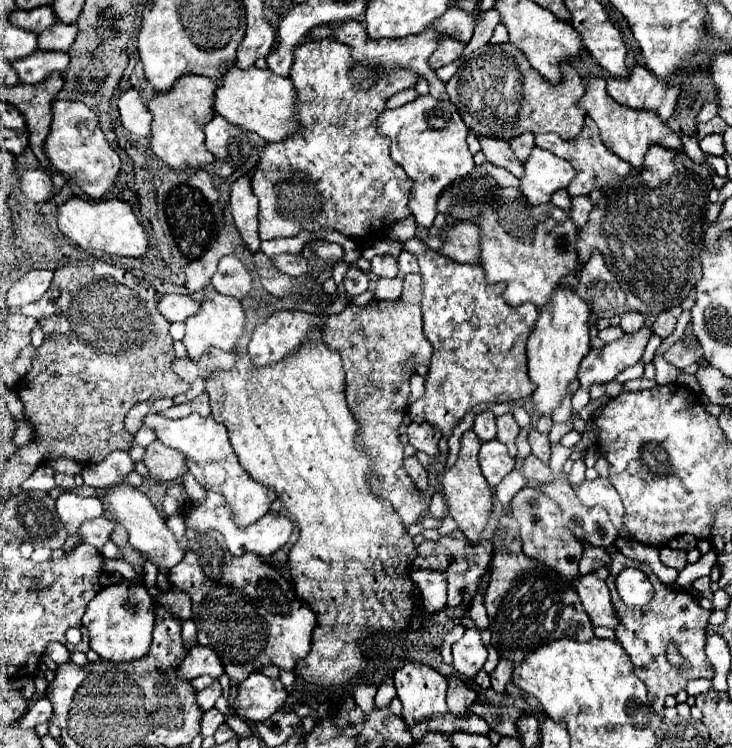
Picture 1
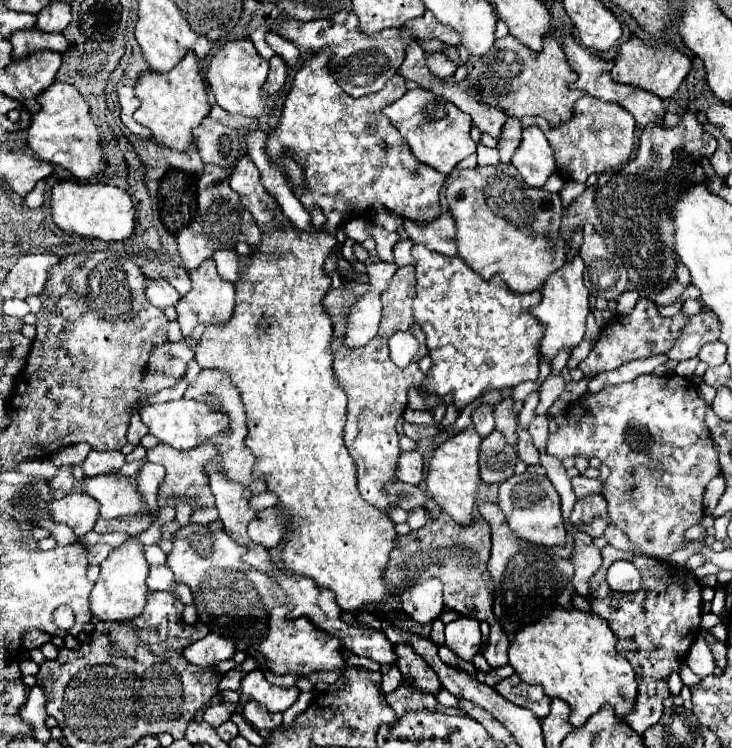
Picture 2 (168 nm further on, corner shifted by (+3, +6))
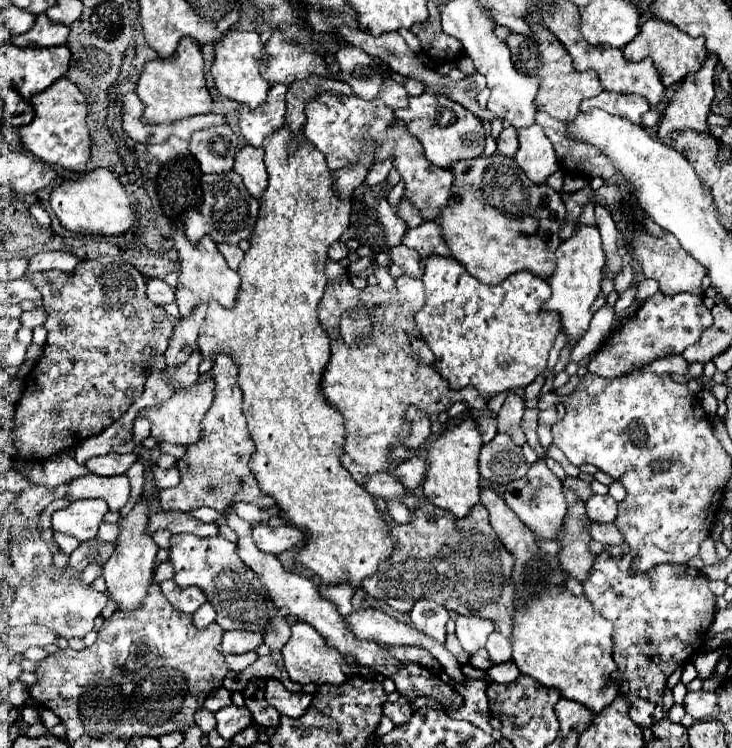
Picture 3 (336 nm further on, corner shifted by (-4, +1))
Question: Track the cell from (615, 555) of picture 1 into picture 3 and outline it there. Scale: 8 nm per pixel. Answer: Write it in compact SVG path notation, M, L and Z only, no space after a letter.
M626 543L622 545L606 545L606 549L596 555L596 561L592 565L592 571L588 573L588 579L584 581L584 595L588 597L588 601L594 605L594 609L608 621L614 623L614 661L616 661L616 671L612 673L612 679L614 683L620 683L620 693L630 701L630 717L634 723L638 723L642 729L644 727L652 727L652 723L660 721L664 717L664 711L662 711L662 693L664 693L664 687L666 687L666 679L684 663L684 659L690 659L698 647L702 647L702 643L706 643L706 633L714 621L714 611L716 611L716 595L710 591L708 587L708 579L704 573L688 567L688 565L670 565L670 563L662 563L660 567L652 567L648 569L646 573L636 573L632 575L630 573L632 569L632 553L630 553L630 547Z

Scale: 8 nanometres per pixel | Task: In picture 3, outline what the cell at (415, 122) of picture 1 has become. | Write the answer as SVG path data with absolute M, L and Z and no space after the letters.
M424 91L418 97L408 99L406 109L398 109L396 117L402 119L408 131L424 145L426 159L436 165L448 169L458 159L472 159L484 153L484 127L482 121L468 113L464 107L448 99L446 95L436 95L432 91Z

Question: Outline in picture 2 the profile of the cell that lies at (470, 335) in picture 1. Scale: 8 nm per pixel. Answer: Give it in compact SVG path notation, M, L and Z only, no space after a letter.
M413 244L413 258L417 260L417 296L413 302L413 316L427 334L429 356L433 358L433 368L419 386L421 396L445 398L447 394L451 394L451 404L457 410L463 410L481 394L501 388L513 388L525 380L537 380L537 344L541 340L543 326L531 316L531 308L541 302L539 292L513 294L511 290L507 290L507 284L501 276L495 275L490 280L483 280L465 264L463 258L443 256L421 244Z

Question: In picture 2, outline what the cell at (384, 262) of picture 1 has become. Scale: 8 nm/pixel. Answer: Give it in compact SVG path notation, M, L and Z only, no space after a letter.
M371 226L371 238L377 242L377 258L383 262L395 262L393 246L395 246L395 242L399 242L397 232L387 232L379 226Z

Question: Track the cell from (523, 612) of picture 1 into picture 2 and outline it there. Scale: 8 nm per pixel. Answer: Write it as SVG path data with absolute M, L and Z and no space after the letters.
M479 502L479 512L483 520L491 526L491 558L487 562L487 570L495 582L495 602L493 612L501 622L501 628L509 638L517 634L517 630L541 620L551 614L555 608L573 610L573 566L569 560L561 560L553 554L553 550L537 548L531 542L517 538L507 526L505 514L493 502Z

